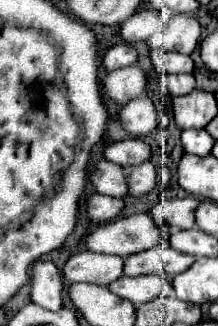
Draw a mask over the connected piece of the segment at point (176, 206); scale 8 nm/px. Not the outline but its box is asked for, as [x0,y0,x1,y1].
[152,197,200,229]

